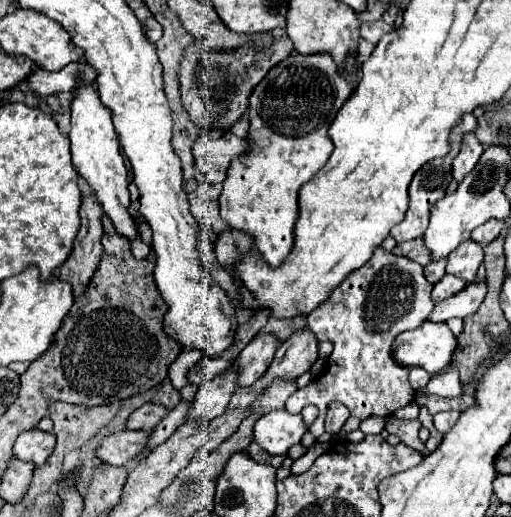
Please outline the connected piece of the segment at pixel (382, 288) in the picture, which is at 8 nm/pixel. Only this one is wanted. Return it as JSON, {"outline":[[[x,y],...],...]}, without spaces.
{"outline":[[[376,247],[370,261],[352,271],[330,293],[330,297],[308,315],[310,329],[320,337],[320,341],[332,341],[334,351],[328,357],[326,373],[298,389],[294,397],[286,401],[286,411],[298,415],[306,405],[316,405],[320,415],[312,423],[310,433],[320,437],[324,433],[326,411],[332,403],[346,405],[350,415],[358,419],[374,415],[392,417],[398,409],[412,403],[414,389],[408,381],[410,369],[394,361],[392,341],[398,333],[416,329],[430,317],[434,311],[430,291],[432,285],[426,281],[422,265]]]}

